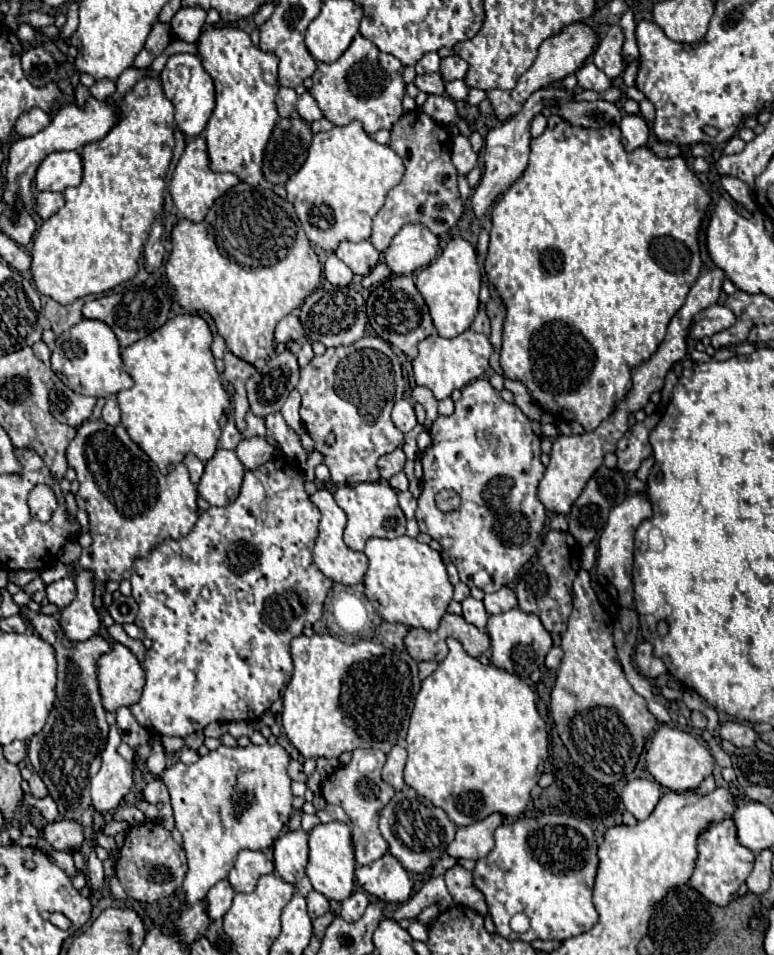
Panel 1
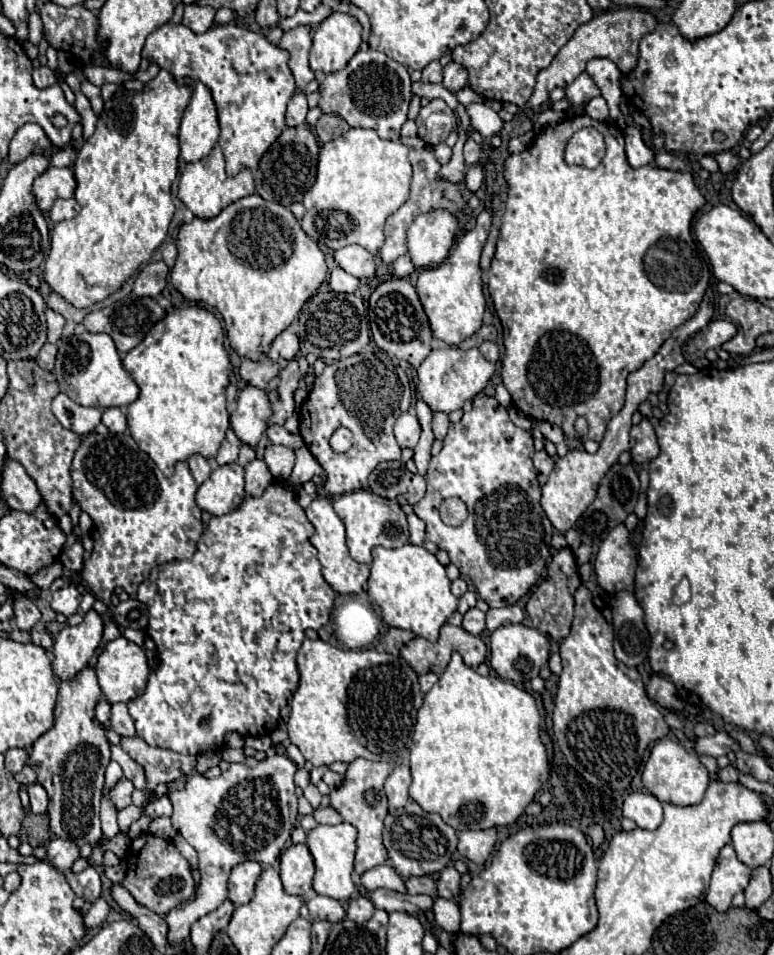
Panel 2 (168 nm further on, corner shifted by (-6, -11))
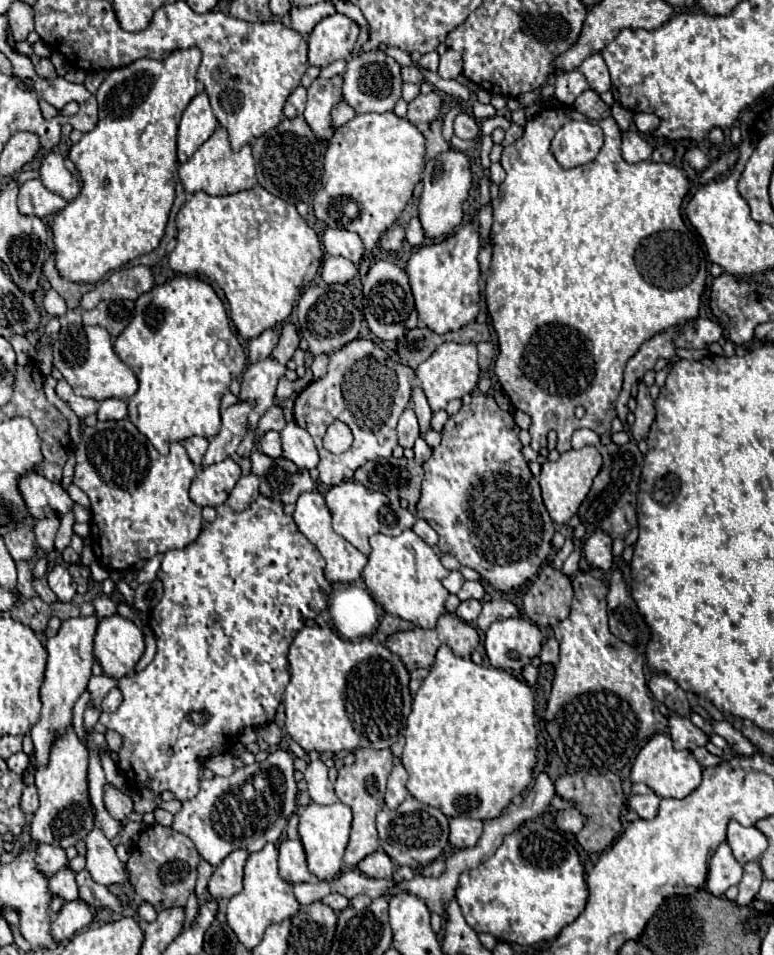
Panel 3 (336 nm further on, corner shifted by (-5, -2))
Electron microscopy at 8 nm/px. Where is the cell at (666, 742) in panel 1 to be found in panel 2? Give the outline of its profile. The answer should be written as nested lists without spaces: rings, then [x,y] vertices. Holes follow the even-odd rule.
[[[666,737],[666,739],[660,739],[652,747],[650,759],[646,761],[646,767],[644,767],[644,773],[642,773],[642,783],[662,803],[696,805],[698,801],[702,801],[702,797],[708,789],[710,775],[708,775],[708,769],[700,763],[696,753],[688,753],[682,743],[672,741],[672,739]]]

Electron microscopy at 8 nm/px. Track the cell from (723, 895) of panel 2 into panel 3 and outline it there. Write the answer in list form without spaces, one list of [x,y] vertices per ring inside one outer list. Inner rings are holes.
[[[723,842],[717,848],[717,852],[713,854],[711,862],[709,862],[709,874],[707,874],[707,884],[705,886],[709,888],[711,894],[723,896],[729,886],[739,884],[741,874],[743,874],[741,864],[733,858],[729,844]]]

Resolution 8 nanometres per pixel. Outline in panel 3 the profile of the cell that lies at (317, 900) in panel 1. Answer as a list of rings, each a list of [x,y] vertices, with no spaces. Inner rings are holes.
[[[329,894],[321,902],[327,904],[327,906],[331,906],[335,912],[341,912],[341,910],[345,910],[349,906],[349,900],[345,896],[341,896],[341,894]]]

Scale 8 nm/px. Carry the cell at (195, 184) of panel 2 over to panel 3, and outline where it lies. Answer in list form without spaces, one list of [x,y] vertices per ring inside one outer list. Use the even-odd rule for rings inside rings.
[[[217,128],[211,138],[187,160],[185,164],[179,166],[179,178],[181,184],[185,186],[185,192],[207,192],[211,196],[225,196],[225,194],[235,194],[241,190],[249,190],[257,186],[257,176],[255,176],[255,160],[251,156],[251,146],[245,144],[239,152],[231,150],[229,136],[225,128]]]

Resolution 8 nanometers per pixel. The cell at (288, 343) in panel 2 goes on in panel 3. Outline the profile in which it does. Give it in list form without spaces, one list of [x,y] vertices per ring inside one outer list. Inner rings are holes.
[[[265,330],[257,338],[251,338],[249,346],[247,346],[249,362],[259,362],[259,360],[267,358],[273,352],[273,348],[277,346],[277,340],[279,340],[279,334],[275,330]]]

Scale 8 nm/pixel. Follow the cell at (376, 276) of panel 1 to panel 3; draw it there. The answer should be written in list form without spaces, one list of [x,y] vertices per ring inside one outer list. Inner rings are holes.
[[[413,216],[407,224],[407,242],[413,248],[417,248],[417,246],[423,244],[423,240],[425,240],[425,234],[423,234],[423,228],[421,228],[421,220],[419,220],[419,216]]]

